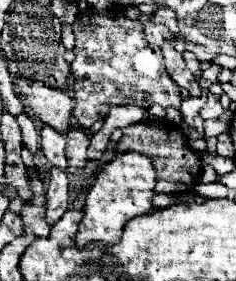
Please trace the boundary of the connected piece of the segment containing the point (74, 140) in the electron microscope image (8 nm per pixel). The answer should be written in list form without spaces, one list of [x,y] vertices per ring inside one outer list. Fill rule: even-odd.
[[[71,128],[67,132],[67,150],[65,156],[69,160],[71,168],[85,168],[87,158],[87,146],[89,146],[89,134],[81,128]]]

